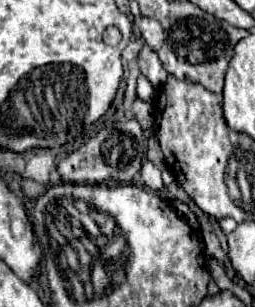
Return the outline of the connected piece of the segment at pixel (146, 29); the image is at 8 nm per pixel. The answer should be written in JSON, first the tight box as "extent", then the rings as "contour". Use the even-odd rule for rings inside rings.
{"extent":[140,18,164,52],"contour":[[[142,18],[142,22],[140,22],[140,34],[142,34],[146,46],[150,50],[154,50],[154,52],[158,52],[160,44],[164,44],[164,30],[162,30],[158,20]]]}

